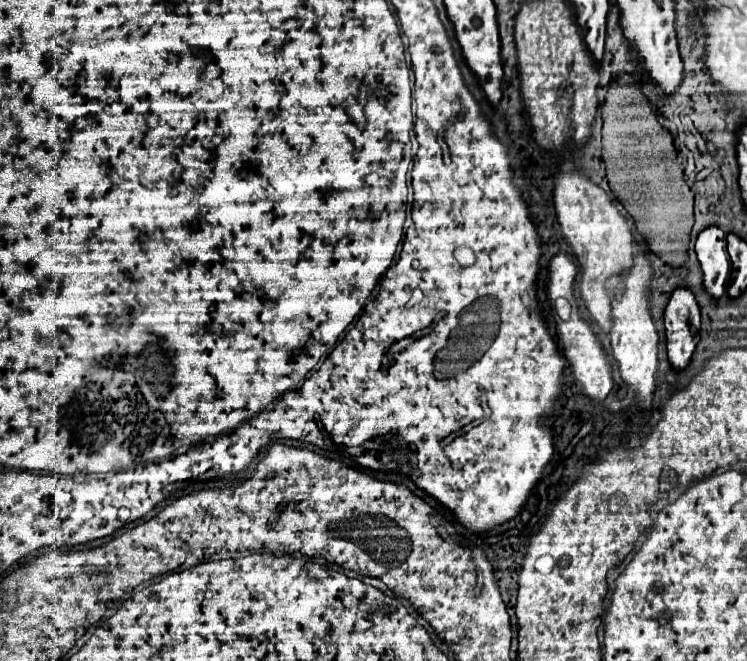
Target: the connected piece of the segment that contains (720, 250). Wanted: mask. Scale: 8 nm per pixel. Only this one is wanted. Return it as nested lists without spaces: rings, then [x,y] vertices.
[[[715,224],[703,228],[695,242],[695,254],[703,268],[703,284],[707,292],[713,298],[719,298],[725,292],[731,270],[725,232]]]

